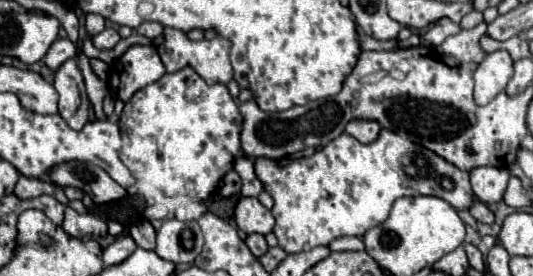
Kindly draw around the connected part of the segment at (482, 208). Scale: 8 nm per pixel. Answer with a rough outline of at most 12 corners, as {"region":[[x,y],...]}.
{"region":[[474,200],[470,214],[484,224],[494,224],[490,208]]}

